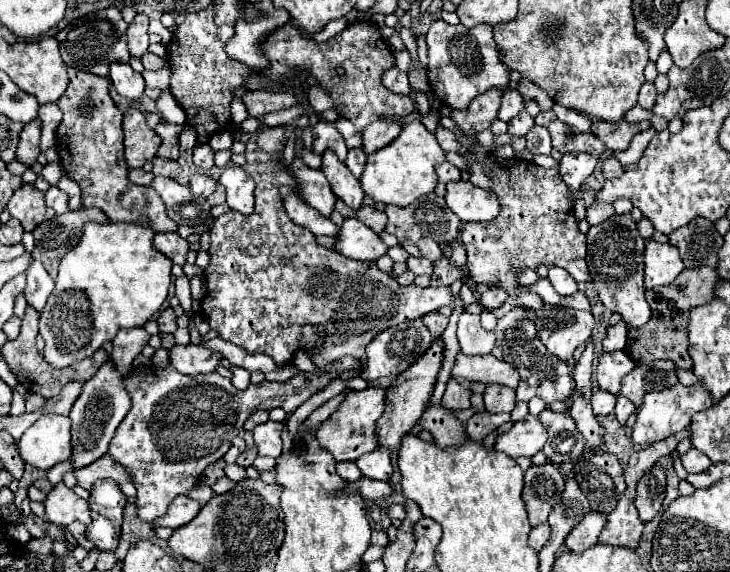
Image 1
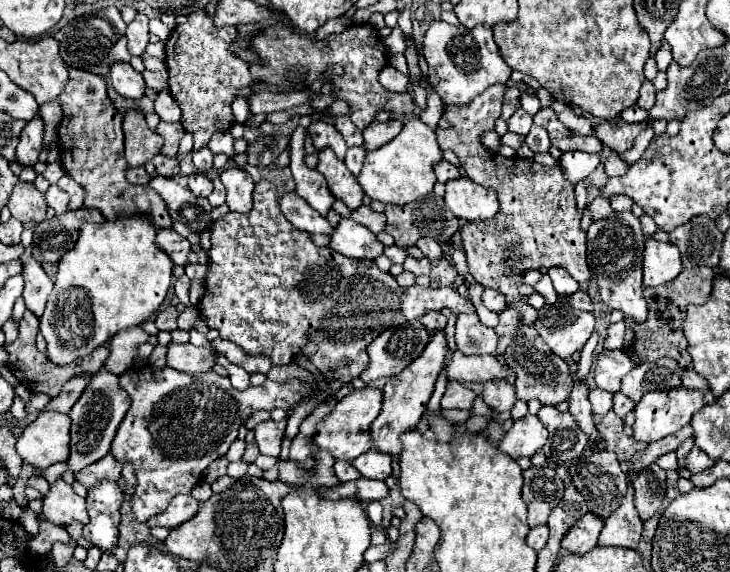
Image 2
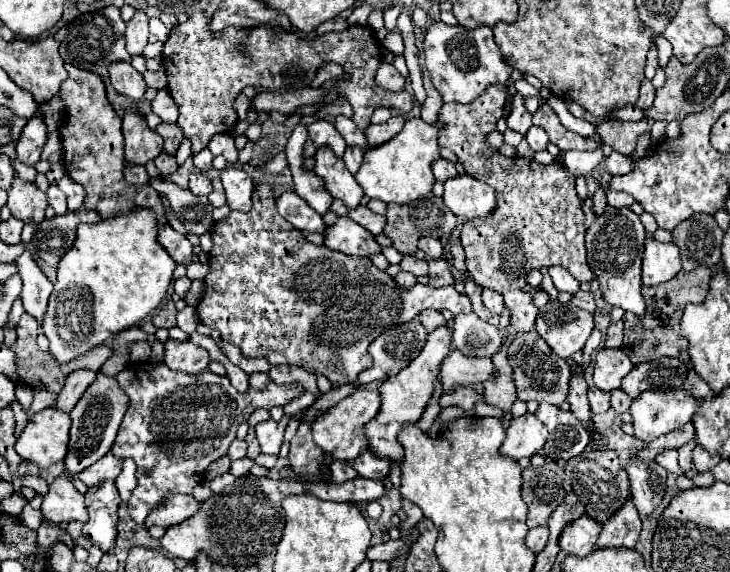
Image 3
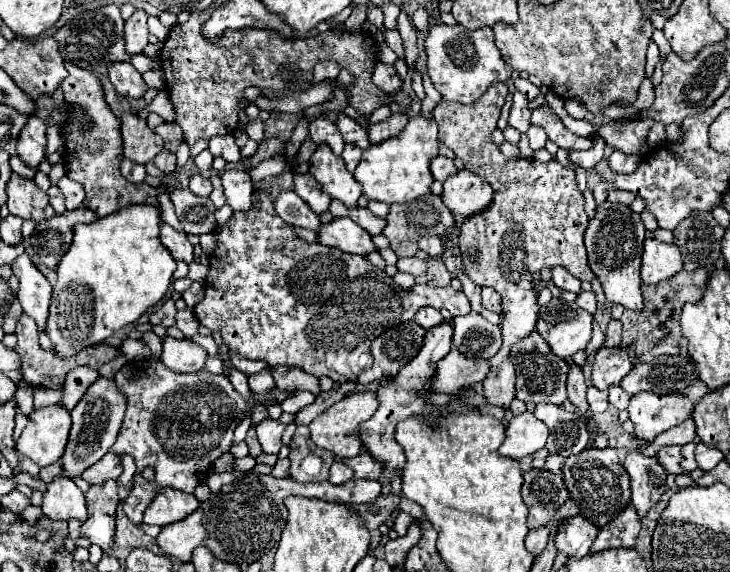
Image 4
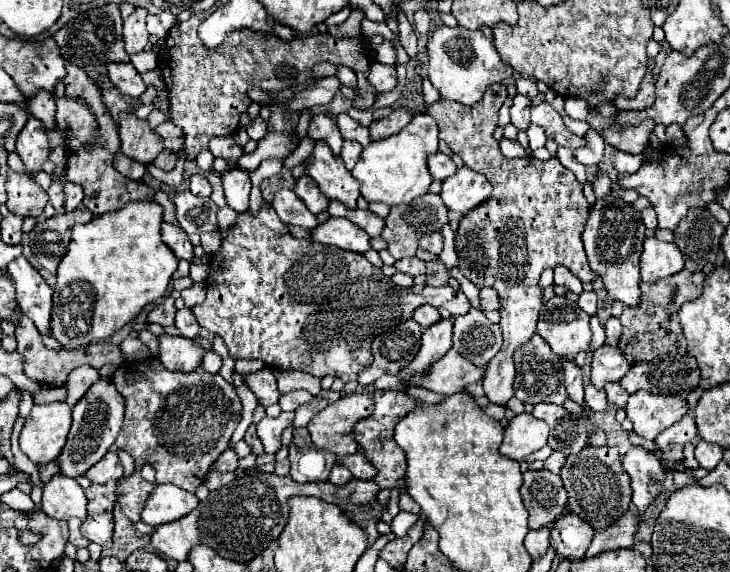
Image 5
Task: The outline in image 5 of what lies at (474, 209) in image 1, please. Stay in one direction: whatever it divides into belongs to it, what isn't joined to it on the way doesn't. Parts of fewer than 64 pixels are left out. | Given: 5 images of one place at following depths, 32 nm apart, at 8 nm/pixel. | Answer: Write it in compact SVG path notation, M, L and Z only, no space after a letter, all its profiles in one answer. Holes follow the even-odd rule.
M462 166L456 174L442 182L440 196L448 210L464 216L472 208L484 204L484 200L488 200L490 194L492 194L490 182L482 174Z

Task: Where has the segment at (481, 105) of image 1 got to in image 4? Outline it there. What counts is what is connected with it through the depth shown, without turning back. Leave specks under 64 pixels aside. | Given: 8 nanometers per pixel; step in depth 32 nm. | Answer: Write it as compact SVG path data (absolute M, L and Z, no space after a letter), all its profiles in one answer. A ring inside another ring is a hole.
M492 84L480 100L468 106L440 102L434 110L434 120L440 126L440 142L464 162L466 170L480 174L480 178L494 188L492 206L462 224L460 248L464 256L464 274L478 286L490 286L502 294L502 308L506 310L502 312L504 344L490 360L492 370L484 380L484 398L488 404L504 410L510 408L516 396L510 348L536 328L538 304L534 304L536 290L530 284L532 274L540 272L544 266L564 266L582 282L592 282L596 278L586 260L584 230L588 226L588 216L584 212L584 198L576 188L574 172L556 160L542 164L534 158L506 158L490 140L506 94L506 84Z

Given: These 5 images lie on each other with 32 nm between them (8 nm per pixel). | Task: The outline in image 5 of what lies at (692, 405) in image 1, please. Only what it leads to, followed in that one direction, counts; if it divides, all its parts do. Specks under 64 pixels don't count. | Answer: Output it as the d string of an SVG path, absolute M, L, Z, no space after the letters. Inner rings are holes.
M640 390L630 394L626 412L634 424L634 432L646 440L654 440L662 430L686 416L688 402L686 398L660 396Z

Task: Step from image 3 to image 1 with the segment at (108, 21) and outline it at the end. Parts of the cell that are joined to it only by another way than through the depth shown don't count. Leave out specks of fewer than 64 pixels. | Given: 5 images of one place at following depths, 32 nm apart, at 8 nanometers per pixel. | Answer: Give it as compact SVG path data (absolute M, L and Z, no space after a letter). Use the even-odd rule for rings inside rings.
M110 6L110 8L104 8L104 10L72 20L64 30L56 34L64 64L76 70L90 72L90 74L108 76L108 68L112 62L130 60L130 54L126 48L126 28L128 24L122 20L122 14L116 6Z

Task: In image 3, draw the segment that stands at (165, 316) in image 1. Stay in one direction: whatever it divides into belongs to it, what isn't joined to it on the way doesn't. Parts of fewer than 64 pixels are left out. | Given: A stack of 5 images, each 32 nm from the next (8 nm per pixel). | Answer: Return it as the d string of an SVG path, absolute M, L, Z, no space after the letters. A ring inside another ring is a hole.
M170 300L164 308L160 308L152 316L152 322L154 322L156 328L174 328L176 326L176 306L174 306L174 302Z

